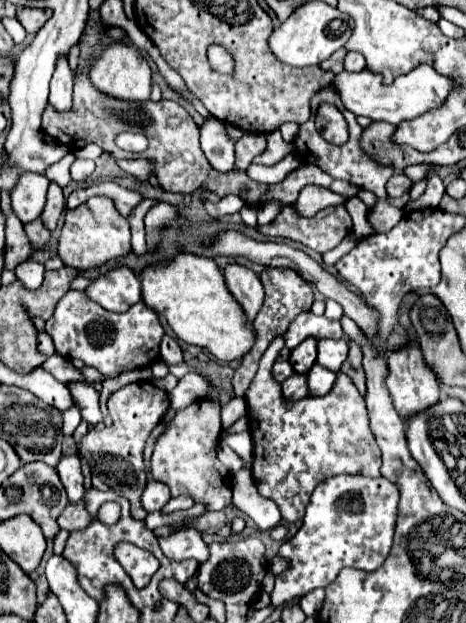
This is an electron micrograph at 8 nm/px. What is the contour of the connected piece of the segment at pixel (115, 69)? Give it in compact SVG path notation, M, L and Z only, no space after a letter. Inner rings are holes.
M114 43L102 51L102 55L98 57L90 71L90 81L100 93L120 101L148 101L152 91L152 77L146 59L138 51L122 43Z

